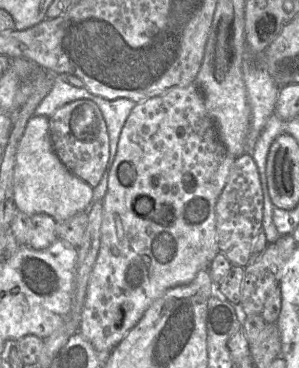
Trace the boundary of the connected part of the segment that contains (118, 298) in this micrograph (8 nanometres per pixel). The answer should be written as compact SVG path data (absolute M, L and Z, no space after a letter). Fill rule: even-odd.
M193 82L192 84L187 85L187 86L170 89L169 91L167 91L161 95L157 95L157 96L151 97L149 99L146 99L142 102L136 103L136 105L131 110L123 128L122 128L120 138L119 138L117 153L116 153L114 161L111 165L111 168L109 170L108 187L107 187L106 194L102 200L103 217L102 217L102 225L101 225L100 248L99 248L99 253L98 253L96 262L94 264L92 273L89 278L86 299L84 302L82 315L81 315L81 325L80 325L79 333L82 334L87 340L89 340L97 351L110 352L137 325L137 323L143 317L145 311L150 307L150 305L157 298L162 296L166 291L168 291L169 289L171 289L173 287L187 284L187 283L190 283L191 281L193 281L194 278L197 276L197 274L200 271L209 268L209 265L211 264L214 257L218 253L220 253L218 242L217 242L217 233L216 233L216 203L227 183L229 173L230 173L231 167L232 167L235 159L236 159L236 157L233 156L232 154L230 154L228 152L228 150L226 149L226 147L218 139L214 122L205 108L202 93L195 82Z

